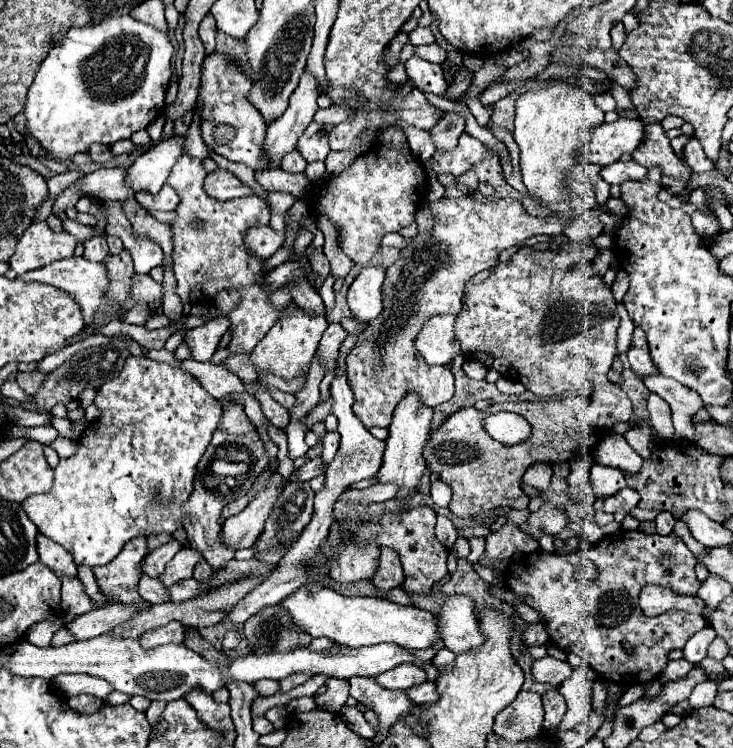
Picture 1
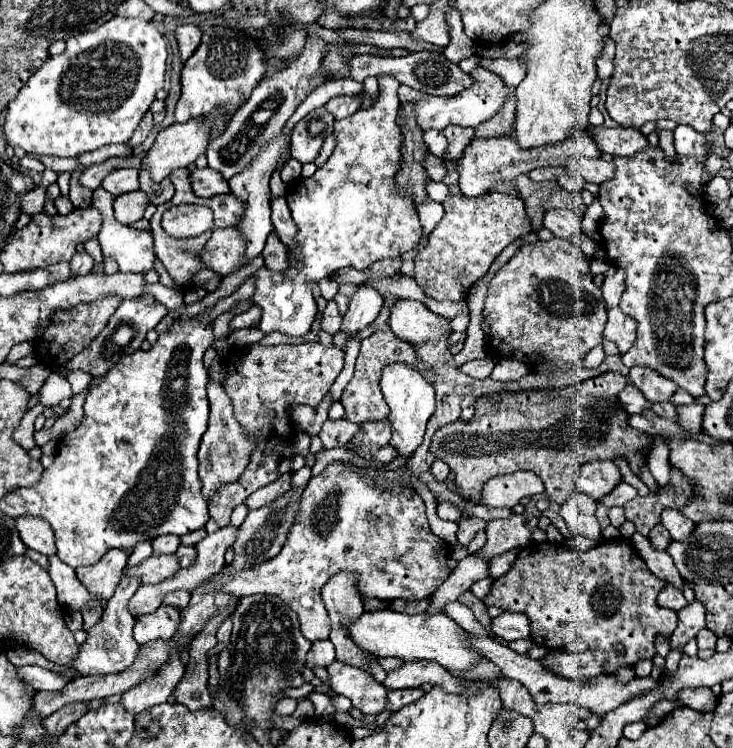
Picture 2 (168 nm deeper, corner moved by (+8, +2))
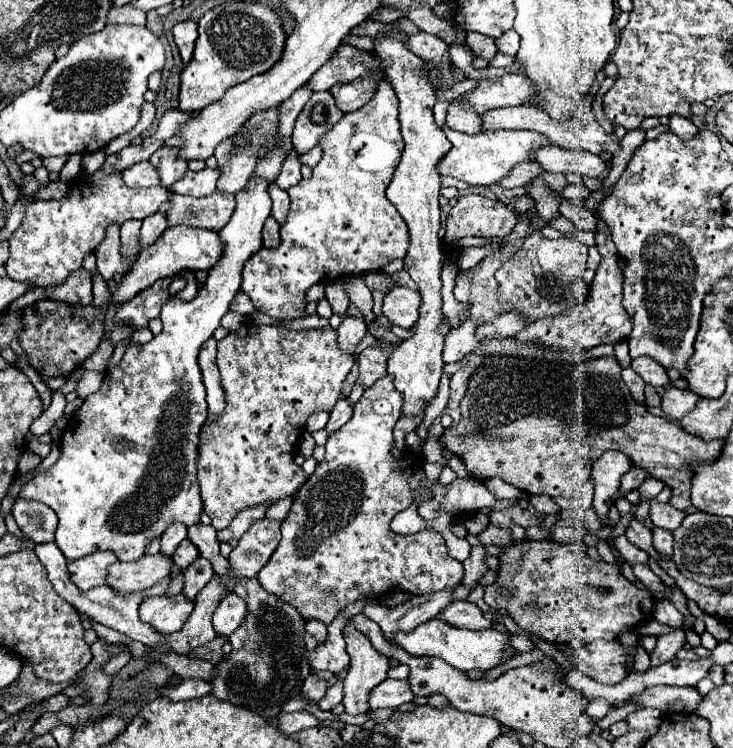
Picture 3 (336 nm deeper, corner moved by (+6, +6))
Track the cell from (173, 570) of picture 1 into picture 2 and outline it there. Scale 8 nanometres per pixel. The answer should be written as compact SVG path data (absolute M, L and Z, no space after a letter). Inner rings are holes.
M168 554L168 556L150 556L140 566L126 570L126 574L140 578L142 584L158 584L172 578L178 570L180 570L180 562L176 554Z

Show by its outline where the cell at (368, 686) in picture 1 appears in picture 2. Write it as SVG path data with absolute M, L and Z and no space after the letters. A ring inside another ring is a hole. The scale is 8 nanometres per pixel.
M332 662L328 666L330 686L336 694L352 700L352 706L362 714L382 714L388 704L388 690L372 678L372 674L362 668L354 668L342 662Z

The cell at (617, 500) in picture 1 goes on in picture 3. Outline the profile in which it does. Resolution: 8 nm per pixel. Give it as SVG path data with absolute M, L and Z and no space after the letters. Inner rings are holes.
M632 468L632 470L622 478L620 496L626 496L630 490L636 490L646 478L648 478L648 472L646 472L644 468Z

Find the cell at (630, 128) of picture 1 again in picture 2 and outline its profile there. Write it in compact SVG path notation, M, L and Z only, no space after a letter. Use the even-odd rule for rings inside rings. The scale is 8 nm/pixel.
M582 132L570 140L564 140L560 144L548 144L536 150L522 150L514 138L474 138L470 142L470 146L464 150L462 158L456 162L458 174L460 174L460 190L464 196L480 196L484 192L488 192L488 188L502 180L502 182L510 182L514 180L518 174L528 174L534 168L540 166L564 166L568 162L568 158L574 156L584 156L584 158L600 158L602 152L596 146L596 140L592 134Z

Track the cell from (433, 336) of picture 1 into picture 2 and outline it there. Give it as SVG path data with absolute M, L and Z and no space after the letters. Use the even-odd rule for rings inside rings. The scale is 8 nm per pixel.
M400 300L390 310L394 334L412 346L438 342L450 334L450 318L430 312L418 300Z

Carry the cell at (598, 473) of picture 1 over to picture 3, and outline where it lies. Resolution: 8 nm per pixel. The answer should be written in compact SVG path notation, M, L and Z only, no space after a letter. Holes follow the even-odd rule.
M608 450L604 452L592 466L592 480L594 480L594 510L600 520L604 520L604 526L612 528L614 524L608 518L608 504L610 498L620 488L620 478L632 468L630 458L624 452Z

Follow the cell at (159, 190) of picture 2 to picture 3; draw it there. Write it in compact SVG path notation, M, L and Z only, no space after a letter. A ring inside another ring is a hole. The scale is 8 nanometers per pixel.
M162 146L162 150L156 150L150 156L150 162L158 166L164 188L170 188L174 180L182 178L182 174L188 170L188 162L178 158L178 148L170 148L170 146Z

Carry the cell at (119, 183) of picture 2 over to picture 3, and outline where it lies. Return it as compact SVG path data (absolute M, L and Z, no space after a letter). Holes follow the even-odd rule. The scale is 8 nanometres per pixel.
M138 162L130 168L126 168L122 172L122 178L124 178L126 186L130 186L130 188L150 188L150 186L160 184L158 170L150 162Z

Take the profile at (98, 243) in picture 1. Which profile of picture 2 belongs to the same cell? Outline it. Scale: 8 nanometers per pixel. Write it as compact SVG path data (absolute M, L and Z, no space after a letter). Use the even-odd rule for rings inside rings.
M86 250L76 252L76 254L72 256L70 264L72 264L72 272L74 272L74 276L88 274L88 272L92 272L92 268L94 268L94 260L92 260L92 256L90 256Z

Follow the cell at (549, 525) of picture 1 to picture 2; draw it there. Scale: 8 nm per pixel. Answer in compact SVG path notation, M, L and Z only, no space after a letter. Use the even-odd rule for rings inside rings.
M512 514L504 520L492 520L486 528L488 542L480 550L480 554L488 554L488 558L494 558L512 548L524 548L532 542L532 532L536 528L538 518L528 514Z

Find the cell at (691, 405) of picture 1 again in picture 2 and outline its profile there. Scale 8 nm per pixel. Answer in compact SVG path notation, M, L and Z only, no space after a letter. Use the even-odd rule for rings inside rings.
M644 366L632 368L630 374L628 374L628 378L632 380L632 384L634 384L650 402L658 402L658 404L660 404L660 402L670 402L672 394L678 390L678 386L676 386L672 380L668 380L668 378L656 374L656 372L650 370L650 368L644 368Z

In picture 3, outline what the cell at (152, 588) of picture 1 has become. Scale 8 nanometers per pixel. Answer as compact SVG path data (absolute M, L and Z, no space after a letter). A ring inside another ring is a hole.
M198 558L196 564L190 564L184 570L184 590L182 594L188 600L194 600L194 596L208 584L208 580L214 576L214 570L206 558Z

